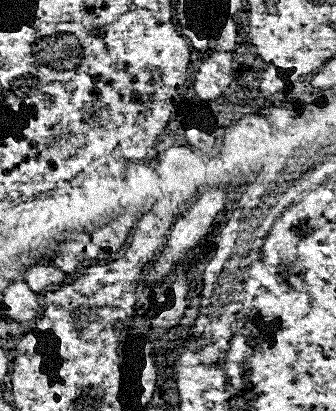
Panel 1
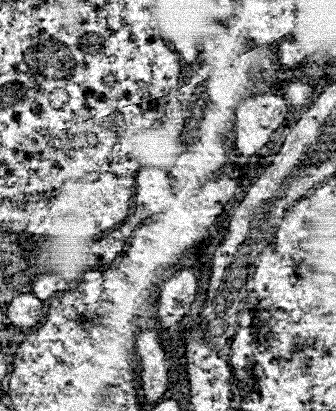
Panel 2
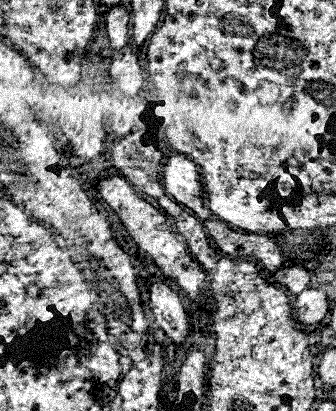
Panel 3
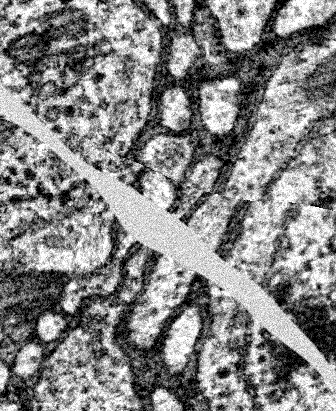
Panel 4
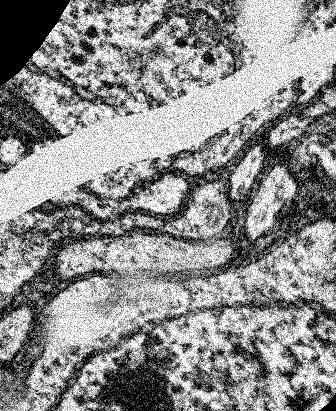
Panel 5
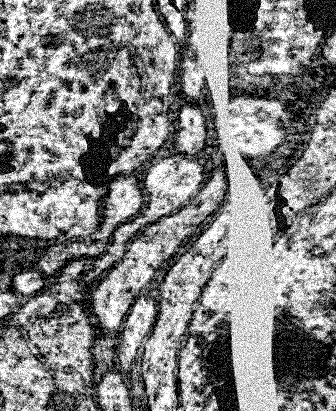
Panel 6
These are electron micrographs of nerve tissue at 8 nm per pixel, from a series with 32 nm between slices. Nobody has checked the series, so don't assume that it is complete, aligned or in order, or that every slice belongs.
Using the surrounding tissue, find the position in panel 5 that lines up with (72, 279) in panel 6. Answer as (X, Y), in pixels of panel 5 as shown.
(64, 218)

